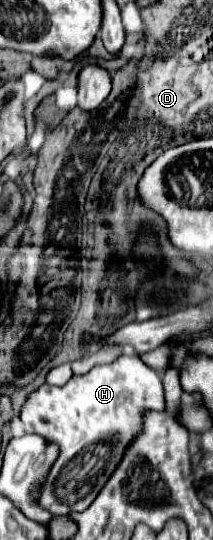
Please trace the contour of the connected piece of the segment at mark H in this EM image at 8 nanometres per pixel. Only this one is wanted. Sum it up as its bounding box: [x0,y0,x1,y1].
[19,355,165,515]

